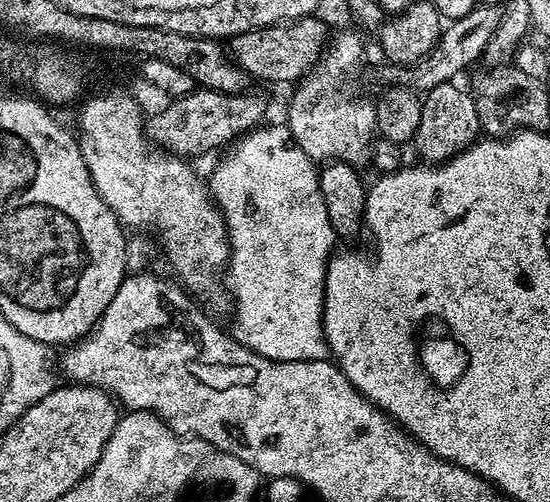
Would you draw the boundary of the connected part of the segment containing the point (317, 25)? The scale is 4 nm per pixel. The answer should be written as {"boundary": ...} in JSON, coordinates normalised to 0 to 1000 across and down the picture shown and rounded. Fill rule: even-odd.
{"boundary":[[[569,32],[515,44],[487,56],[469,56],[416,78],[415,104],[433,133],[456,155],[484,163],[540,165],[569,141],[596,88],[598,54]]]}

